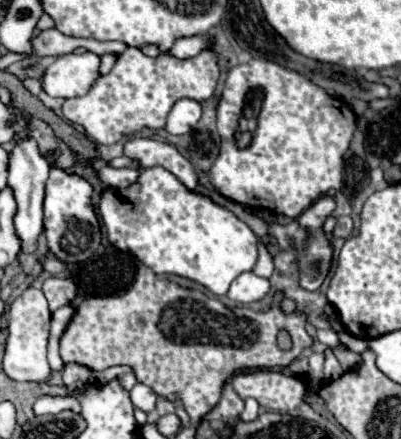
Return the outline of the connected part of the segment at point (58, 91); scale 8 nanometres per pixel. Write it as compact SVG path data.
M93 52L59 56L41 76L41 86L49 96L75 98L87 94L89 86L99 78L101 58Z

